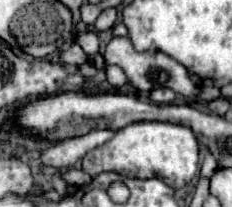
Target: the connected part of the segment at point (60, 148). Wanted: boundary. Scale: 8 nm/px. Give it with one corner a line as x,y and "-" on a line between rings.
91,130
85,136
57,142
55,146
41,152
41,162
45,166
53,166
53,168
59,168
59,170
65,168
67,170
67,168
75,166
75,162
79,158
83,158
89,150
105,144
113,134
115,132
111,132
111,130

